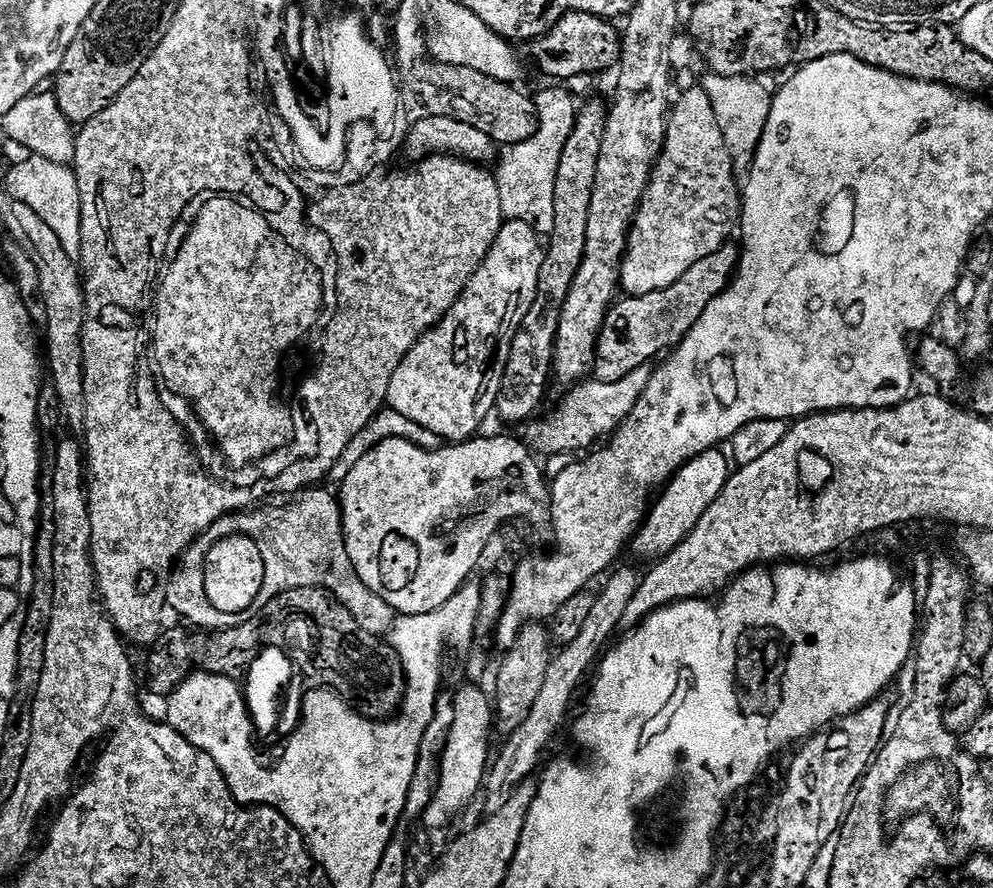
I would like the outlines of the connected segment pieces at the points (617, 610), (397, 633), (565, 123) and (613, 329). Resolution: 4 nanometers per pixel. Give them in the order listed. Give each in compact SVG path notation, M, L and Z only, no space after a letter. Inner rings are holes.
M628 566L618 568L607 577L609 580L606 586L599 591L594 607L586 623L584 623L580 635L574 639L574 642L563 647L558 652L560 654L557 657L555 655L549 661L542 691L534 704L530 717L516 733L509 737L511 745L506 745L498 762L495 761L491 765L484 784L486 812L489 815L496 815L497 812L500 812L501 806L515 789L531 777L529 775L537 768L544 750L563 724L570 702L579 688L582 678L589 675L589 672L607 649L608 640L616 628L621 627L626 607L630 604L630 598L637 592L640 574Z
M471 580L456 592L449 602L444 603L437 611L430 615L397 615L387 633L389 647L396 652L402 666L405 683L404 699L399 712L408 712L408 708L424 708L428 716L424 716L424 724L420 724L420 734L424 736L430 722L432 722L436 707L439 703L438 692L442 682L442 662L446 647L455 648L463 654L469 653L474 639L482 602L483 583ZM473 640L473 641L472 641Z
M552 86L556 88L548 88L541 96L535 97L536 113L540 119L540 125L536 131L534 137L534 146L529 140L522 144L509 144L503 149L504 152L498 158L498 163L495 165L494 174L497 178L498 194L500 196L506 196L502 194L504 192L504 178L506 178L506 170L512 170L510 166L516 166L516 172L512 172L510 176L514 180L530 180L532 178L532 192L534 194L548 194L550 190L554 190L554 182L556 181L556 175L558 174L558 162L562 158L562 150L566 150L566 138L570 138L570 134L574 130L576 125L576 114L578 111L578 104L575 104L566 93L563 92L563 87ZM536 144L540 146L540 150L536 148ZM546 146L546 150L544 150ZM534 170L534 172L532 172Z
M729 242L719 248L714 254L702 258L682 276L682 278L670 288L663 288L661 292L651 292L645 296L624 298L621 304L613 303L608 310L608 316L604 320L604 326L598 333L596 341L596 363L594 365L595 379L613 384L622 378L626 378L631 372L639 373L643 364L648 364L659 352L667 353L675 349L688 336L688 332L700 321L700 316L710 306L710 302L727 290L736 275L736 268L740 264L741 249Z

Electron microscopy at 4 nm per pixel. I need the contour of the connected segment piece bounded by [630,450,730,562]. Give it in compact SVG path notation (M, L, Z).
M709 450L701 456L692 456L684 462L679 471L666 484L656 505L651 505L646 519L640 524L630 548L640 556L645 556L648 562L655 562L673 552L684 539L698 526L698 522L706 514L708 507L722 494L728 485L730 467L728 460L720 450Z

